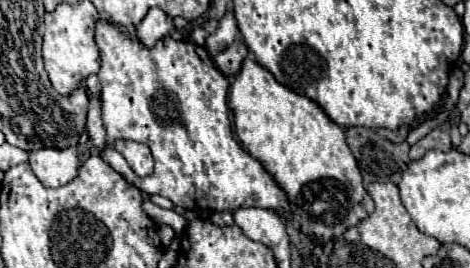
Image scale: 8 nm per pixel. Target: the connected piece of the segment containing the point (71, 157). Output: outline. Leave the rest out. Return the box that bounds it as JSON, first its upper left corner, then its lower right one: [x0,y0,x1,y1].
[29,146,79,186]

